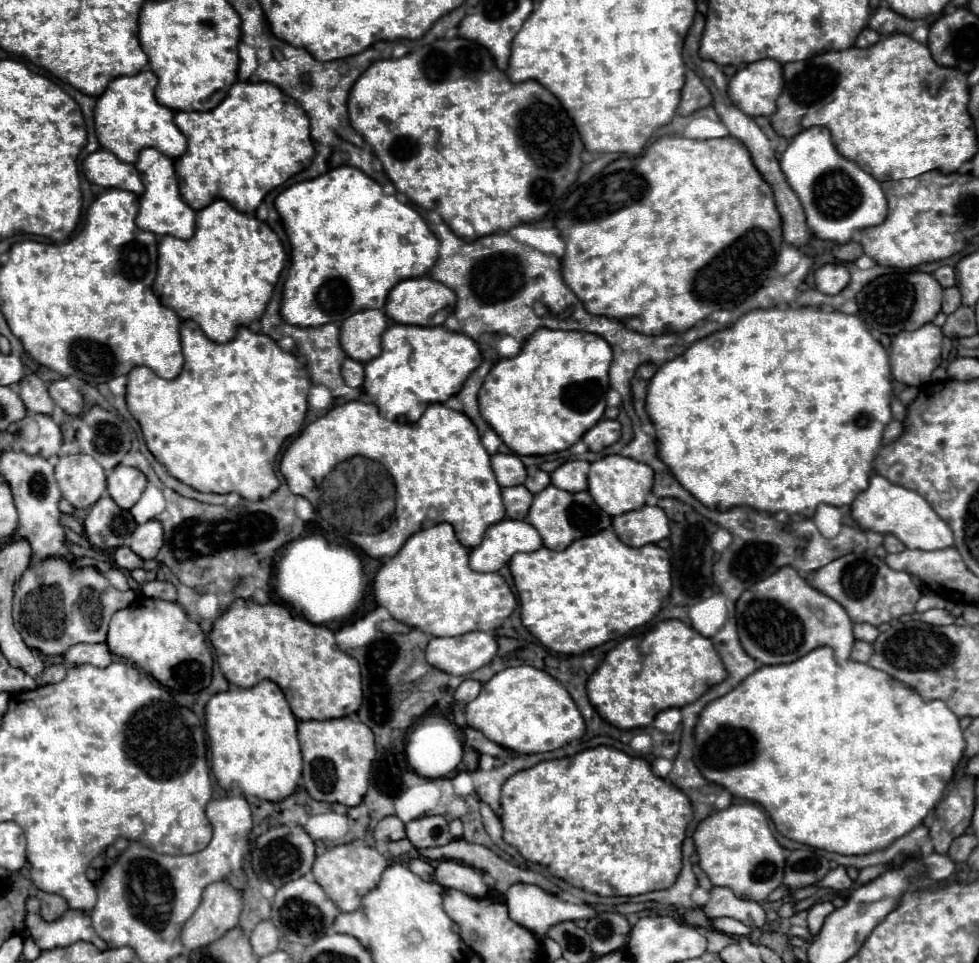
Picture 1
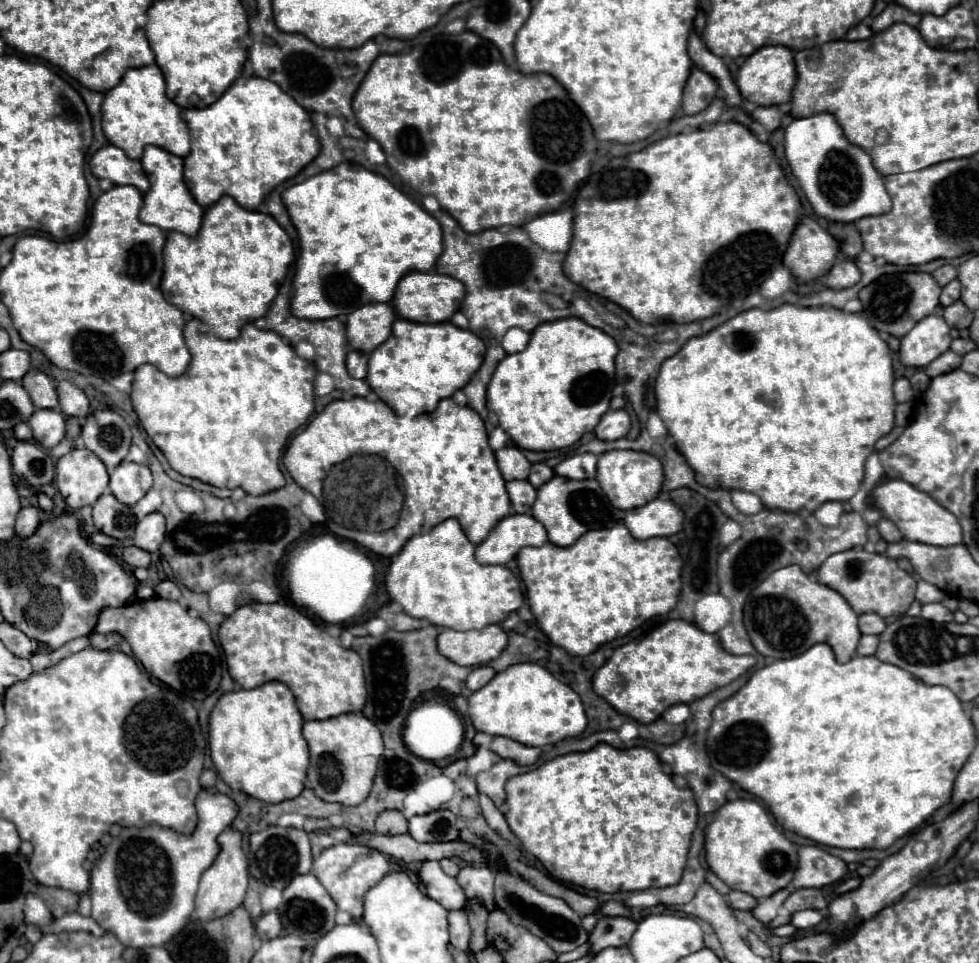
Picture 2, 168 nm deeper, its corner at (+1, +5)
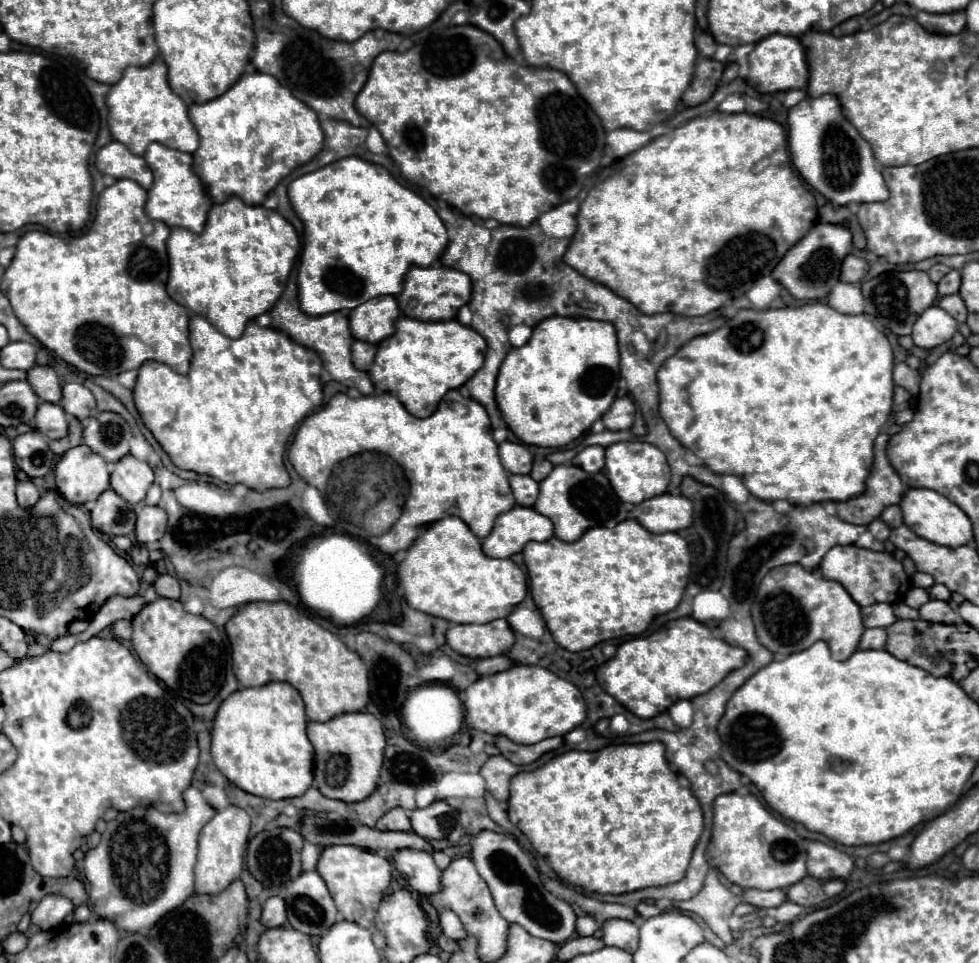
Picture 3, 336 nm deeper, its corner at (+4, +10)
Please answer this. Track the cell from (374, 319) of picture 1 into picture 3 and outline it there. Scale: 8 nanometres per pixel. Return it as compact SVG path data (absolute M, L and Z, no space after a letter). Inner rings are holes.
M392 295L376 297L376 299L370 299L370 301L358 305L356 309L350 311L350 331L352 331L354 339L376 345L376 343L380 343L382 339L386 339L394 333L394 321L398 317L400 317L400 309L398 309L398 303Z

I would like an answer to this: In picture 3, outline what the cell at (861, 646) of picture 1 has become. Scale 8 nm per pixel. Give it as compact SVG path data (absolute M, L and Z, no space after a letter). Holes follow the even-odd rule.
M866 629L860 639L860 649L884 649L886 629Z

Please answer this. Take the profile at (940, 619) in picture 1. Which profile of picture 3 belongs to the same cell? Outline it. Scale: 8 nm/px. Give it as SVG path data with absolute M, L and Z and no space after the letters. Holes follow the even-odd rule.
M930 599L928 603L920 607L920 617L924 621L936 621L936 623L956 623L958 621L956 611L952 611L946 601L936 601L936 599Z

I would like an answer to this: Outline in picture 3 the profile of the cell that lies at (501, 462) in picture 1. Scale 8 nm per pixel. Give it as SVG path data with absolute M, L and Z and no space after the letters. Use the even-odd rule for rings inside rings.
M500 443L500 461L508 473L530 473L532 469L532 455L522 443Z

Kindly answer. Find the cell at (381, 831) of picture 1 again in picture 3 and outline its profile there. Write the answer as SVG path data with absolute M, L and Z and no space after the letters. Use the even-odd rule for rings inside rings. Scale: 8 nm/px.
M394 807L378 819L376 829L380 829L380 831L410 831L408 813L402 807Z

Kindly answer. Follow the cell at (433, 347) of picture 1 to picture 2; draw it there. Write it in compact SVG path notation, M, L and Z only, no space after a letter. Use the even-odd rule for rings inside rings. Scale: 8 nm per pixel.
M399 318L393 324L393 334L389 340L385 340L379 348L375 348L369 354L369 372L367 372L367 382L371 390L385 402L389 404L397 414L407 414L413 412L417 414L429 414L437 408L437 404L443 398L453 396L453 392L461 390L471 376L479 370L481 362L485 356L485 342L471 330L463 330L453 326L451 322L441 322L441 324L419 324Z

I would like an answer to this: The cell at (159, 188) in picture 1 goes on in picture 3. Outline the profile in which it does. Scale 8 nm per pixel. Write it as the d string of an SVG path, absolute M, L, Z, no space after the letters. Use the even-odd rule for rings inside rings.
M152 143L146 149L144 159L154 175L154 183L148 191L148 201L144 205L146 215L150 219L166 223L168 227L184 227L192 233L200 233L204 229L204 221L208 209L212 207L212 201L208 201L208 195L204 193L198 177L192 173L192 155L168 149L160 143Z

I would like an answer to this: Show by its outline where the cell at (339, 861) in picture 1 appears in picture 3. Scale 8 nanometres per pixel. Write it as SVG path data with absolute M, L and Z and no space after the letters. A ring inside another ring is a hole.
M328 845L320 855L316 871L328 885L328 891L332 893L332 899L336 901L336 907L342 913L342 917L346 921L372 927L376 905L390 887L392 877L390 861L376 851L360 849L356 845Z

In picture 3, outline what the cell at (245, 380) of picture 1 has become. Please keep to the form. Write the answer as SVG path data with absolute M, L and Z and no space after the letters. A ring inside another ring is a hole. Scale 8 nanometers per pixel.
M192 315L188 327L194 355L186 375L180 375L158 361L146 361L138 369L134 403L142 423L180 469L210 475L230 485L242 483L254 491L288 487L290 475L284 467L286 443L294 427L322 403L322 361L318 353L304 349L304 345L292 341L278 329L256 325L256 321L250 321L244 335L238 339L222 335L200 315Z

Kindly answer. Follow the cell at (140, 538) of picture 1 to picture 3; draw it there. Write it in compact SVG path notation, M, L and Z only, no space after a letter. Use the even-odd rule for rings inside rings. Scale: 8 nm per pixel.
M144 507L136 521L136 539L140 543L150 543L162 539L166 531L166 511L160 507Z

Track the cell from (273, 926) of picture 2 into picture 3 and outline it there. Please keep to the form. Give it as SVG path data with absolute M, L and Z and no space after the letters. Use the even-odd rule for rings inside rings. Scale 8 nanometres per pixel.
M270 897L264 907L262 907L262 917L260 917L260 923L266 927L266 929L272 929L272 927L282 927L286 923L286 909L284 909L284 899L280 897Z

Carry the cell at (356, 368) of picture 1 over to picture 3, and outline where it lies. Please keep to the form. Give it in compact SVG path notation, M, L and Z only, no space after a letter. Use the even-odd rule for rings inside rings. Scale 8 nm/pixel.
M354 341L354 345L352 345L352 363L356 365L356 369L368 371L368 367L374 361L374 355L376 355L376 345L364 343L364 341Z

